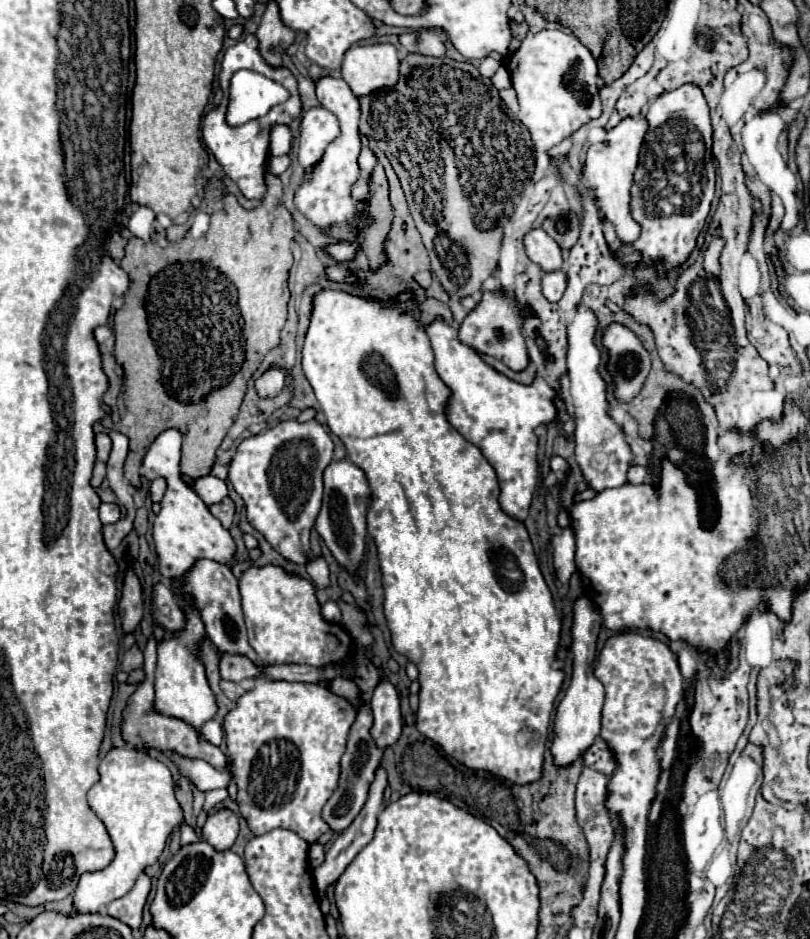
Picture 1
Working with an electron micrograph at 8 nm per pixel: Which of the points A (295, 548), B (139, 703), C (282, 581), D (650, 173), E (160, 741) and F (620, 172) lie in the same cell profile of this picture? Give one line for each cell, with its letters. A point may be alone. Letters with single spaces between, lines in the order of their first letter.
A
B E
C
D
F

